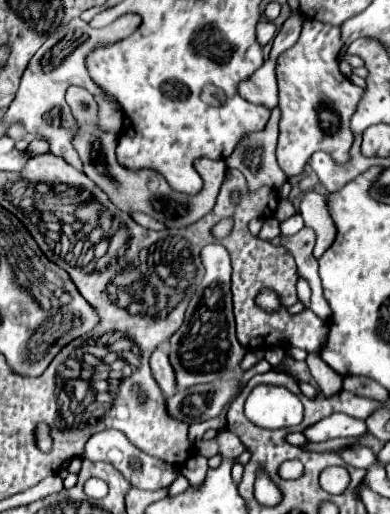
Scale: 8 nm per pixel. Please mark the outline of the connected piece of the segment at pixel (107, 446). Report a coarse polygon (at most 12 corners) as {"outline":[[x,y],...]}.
{"outline":[[120,431],[92,435],[84,459],[114,465],[132,487],[168,487],[172,465]]}

